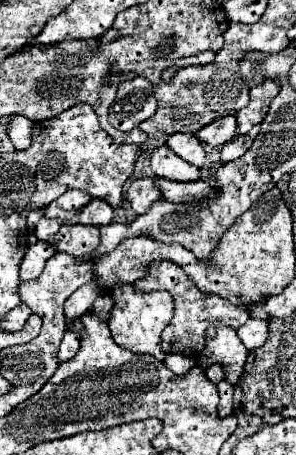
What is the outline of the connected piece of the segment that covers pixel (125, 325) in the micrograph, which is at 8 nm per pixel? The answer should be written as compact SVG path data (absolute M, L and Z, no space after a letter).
M117 285L105 293L113 295L115 299L115 307L109 319L109 329L113 339L129 351L149 353L155 359L163 359L165 351L161 349L161 331L167 327L169 319L173 317L174 302L171 295L167 291L139 293L131 285Z

